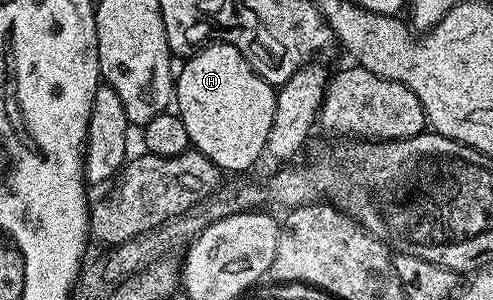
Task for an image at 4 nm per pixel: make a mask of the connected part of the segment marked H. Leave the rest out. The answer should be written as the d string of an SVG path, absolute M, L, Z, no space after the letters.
M210 43L192 54L180 64L175 75L175 111L183 125L187 125L189 142L196 150L207 156L222 172L245 171L257 163L260 155L266 154L267 133L273 128L277 91L274 84L266 81L253 69L230 43Z

